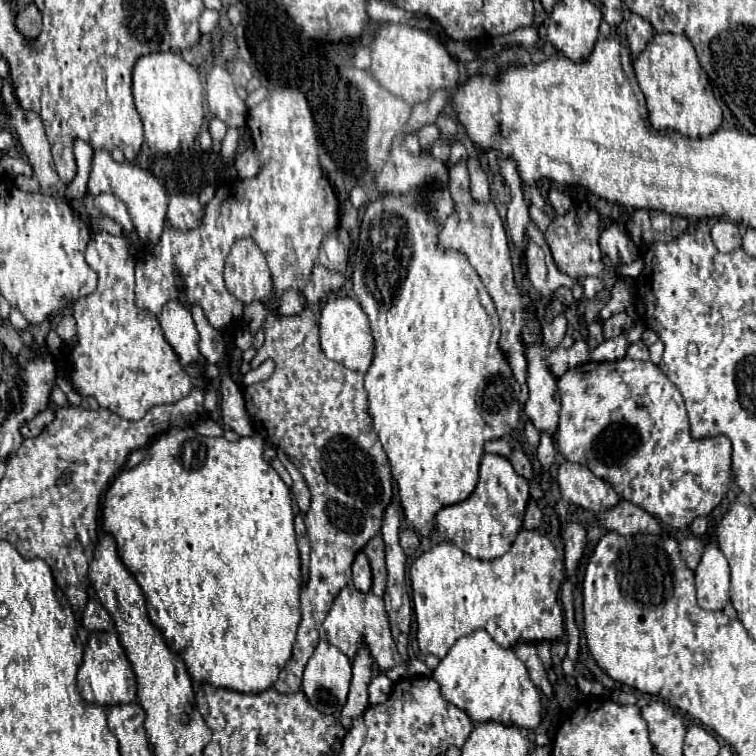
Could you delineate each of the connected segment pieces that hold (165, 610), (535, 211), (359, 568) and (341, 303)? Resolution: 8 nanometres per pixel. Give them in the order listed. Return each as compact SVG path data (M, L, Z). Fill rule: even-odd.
M172 428L168 432L164 432L160 438L156 438L152 444L150 444L150 450L148 450L148 458L144 458L138 466L134 466L132 470L124 470L120 472L120 476L112 482L112 486L108 488L106 492L106 498L104 498L104 530L110 532L114 538L116 538L116 546L118 546L118 556L120 560L124 562L124 566L134 574L136 582L140 584L144 596L146 596L146 608L148 608L148 618L152 620L152 624L162 632L168 648L172 648L174 652L178 652L188 668L188 674L191 679L196 682L208 682L212 686L220 686L220 688L230 688L230 690L236 690L236 692L264 692L268 688L274 686L274 682L278 680L278 674L280 670L286 666L290 654L292 654L292 646L296 642L296 630L298 630L298 624L300 624L300 581L302 578L300 554L297 545L297 536L294 532L294 510L292 510L292 498L290 498L290 490L286 488L286 484L282 482L282 478L276 474L276 470L262 458L262 452L264 452L264 440L260 436L250 436L250 438L240 438L238 442L228 442L226 438L202 438L202 434L194 432L192 428Z
M534 205L529 207L529 216L531 220L536 222L536 226L538 226L542 232L544 232L552 222L552 218L550 218L550 216L546 216L540 208L536 208ZM540 222L544 222L544 224L540 224Z
M360 552L356 556L356 560L354 560L354 566L352 566L352 584L362 594L368 594L370 588L372 588L372 570L370 570L370 562L368 562L364 552Z
M330 298L326 302L326 306L322 308L322 316L320 316L320 342L322 342L322 350L328 360L340 362L342 366L362 372L362 374L368 370L368 366L372 364L372 356L374 356L374 338L370 332L368 316L362 312L358 300Z

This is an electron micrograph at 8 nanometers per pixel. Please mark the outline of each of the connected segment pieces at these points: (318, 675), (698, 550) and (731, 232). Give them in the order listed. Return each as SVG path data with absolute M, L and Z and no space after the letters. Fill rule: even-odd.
M320 640L318 648L314 650L314 656L308 660L304 676L302 676L302 690L308 698L308 702L322 714L338 716L348 698L350 680L352 680L352 666L350 666L348 656L342 650L336 650L336 646Z
M694 534L680 540L680 554L690 570L696 570L700 556L702 556L702 548L704 548L704 540L694 536Z
M718 220L712 226L712 240L714 240L714 246L724 254L738 250L742 246L740 228L734 222L728 222L728 220Z

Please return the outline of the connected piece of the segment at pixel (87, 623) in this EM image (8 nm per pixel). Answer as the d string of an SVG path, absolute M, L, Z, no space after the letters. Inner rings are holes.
M92 598L88 602L84 616L82 616L82 622L84 622L84 628L90 630L90 632L96 632L96 630L112 632L114 630L114 622L112 622L110 614L106 612L106 608L100 604L98 598Z

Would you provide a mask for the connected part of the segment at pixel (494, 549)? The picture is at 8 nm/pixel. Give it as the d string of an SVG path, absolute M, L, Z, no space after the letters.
M484 454L480 462L480 480L468 500L438 510L438 534L448 542L456 542L456 546L474 558L500 558L500 554L510 550L516 534L522 528L528 498L528 482L514 472L508 458L498 454Z

